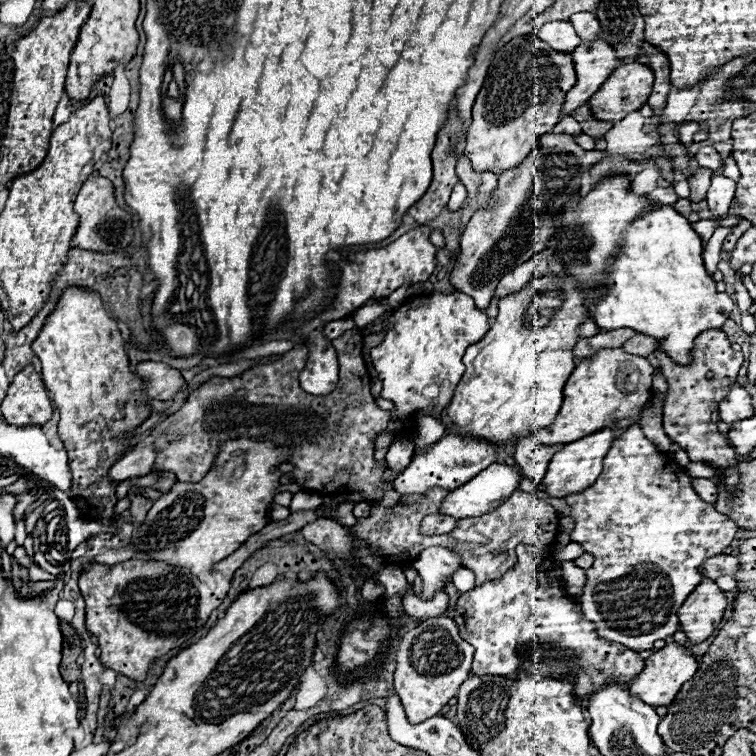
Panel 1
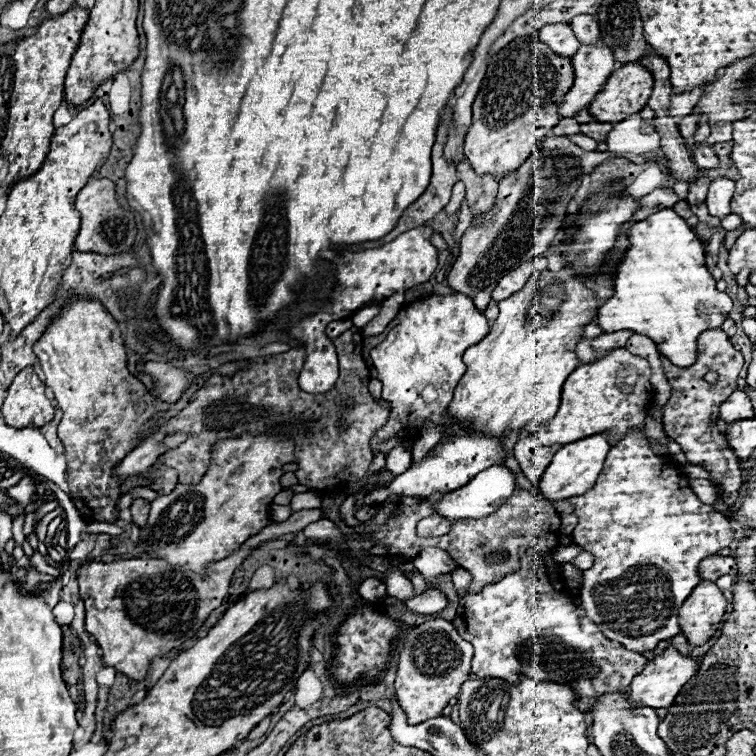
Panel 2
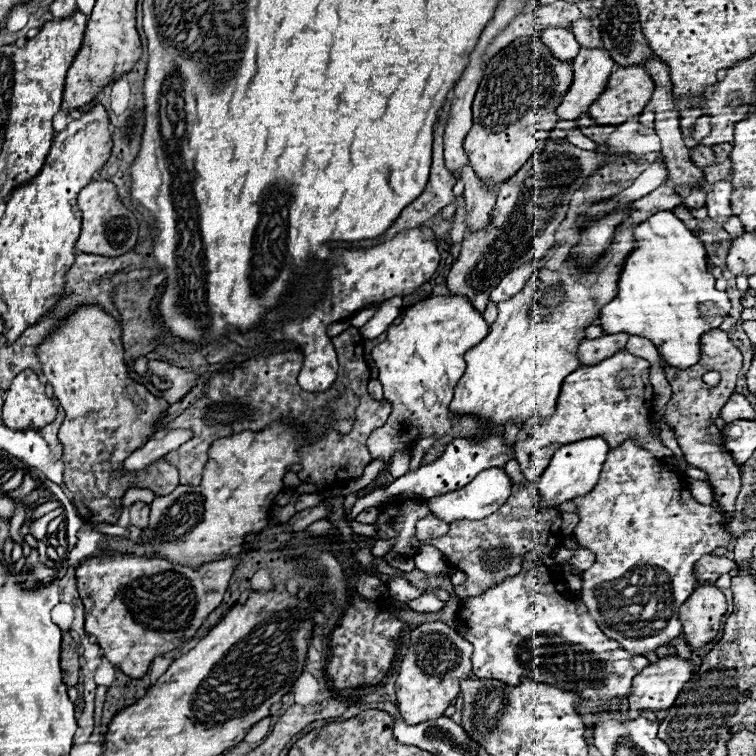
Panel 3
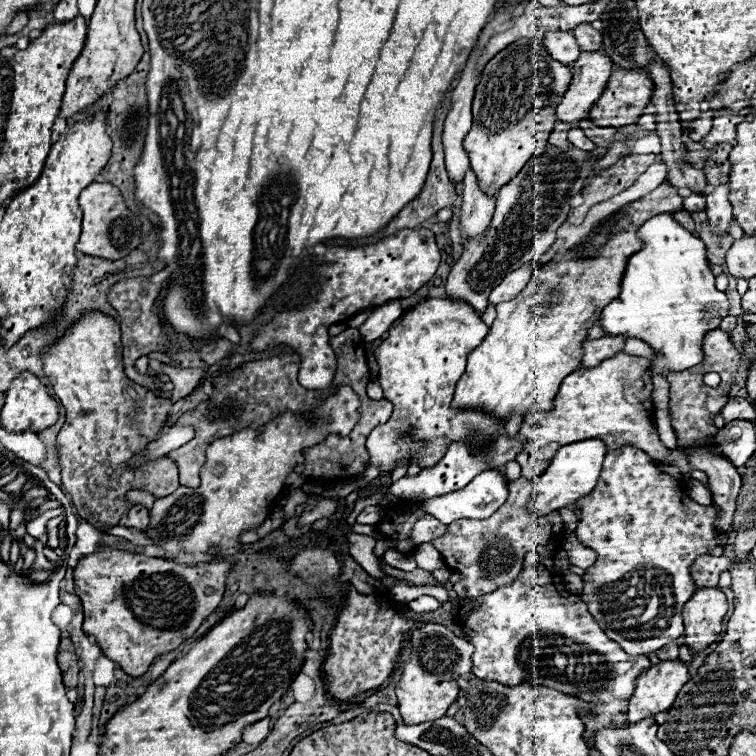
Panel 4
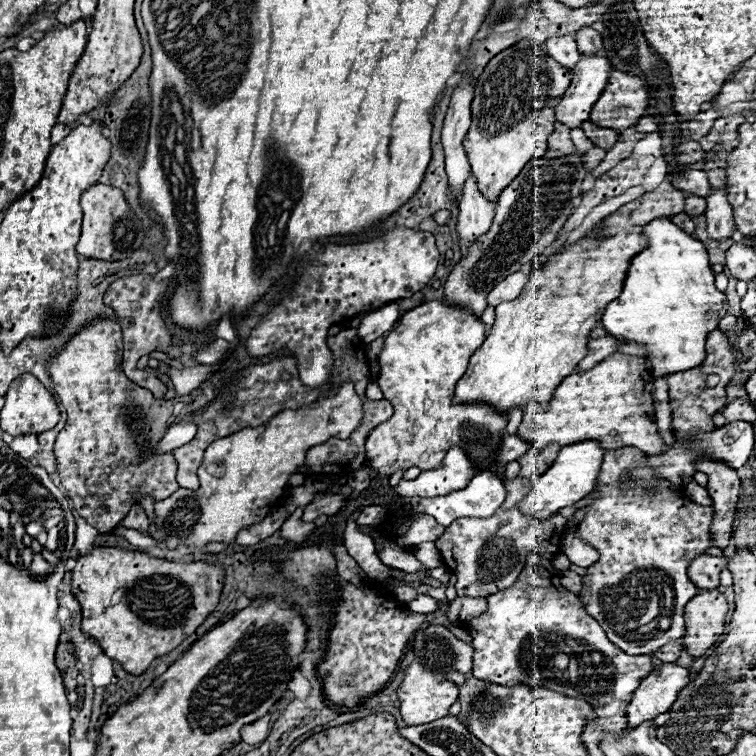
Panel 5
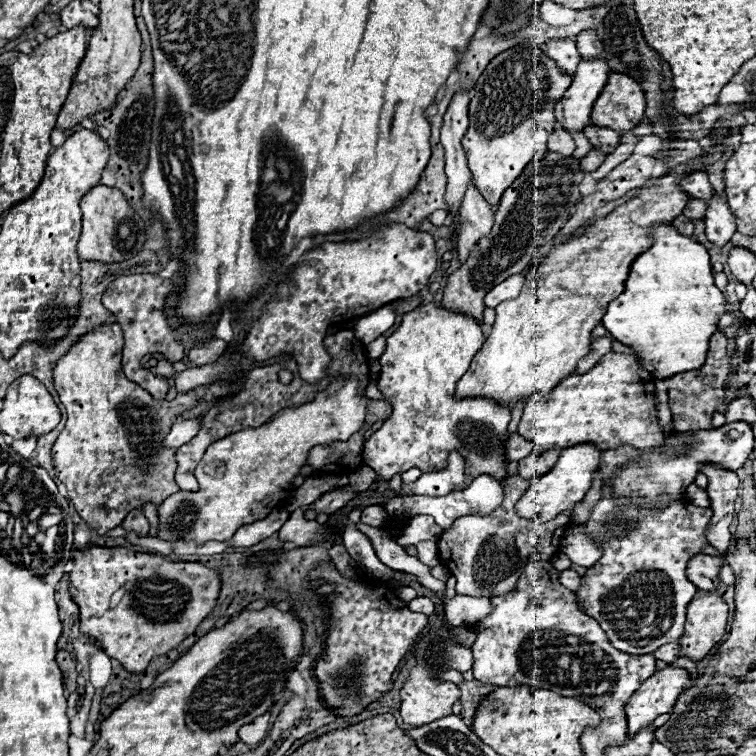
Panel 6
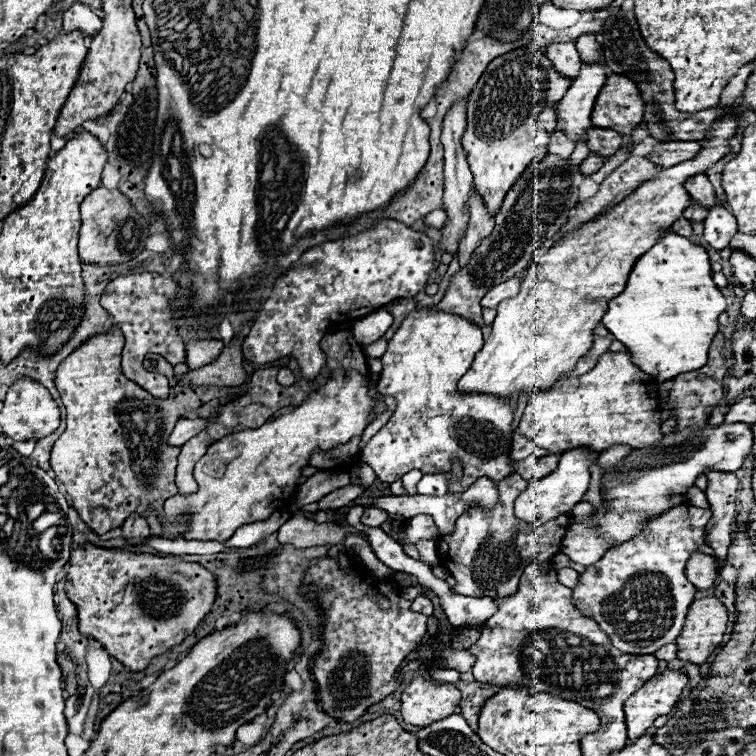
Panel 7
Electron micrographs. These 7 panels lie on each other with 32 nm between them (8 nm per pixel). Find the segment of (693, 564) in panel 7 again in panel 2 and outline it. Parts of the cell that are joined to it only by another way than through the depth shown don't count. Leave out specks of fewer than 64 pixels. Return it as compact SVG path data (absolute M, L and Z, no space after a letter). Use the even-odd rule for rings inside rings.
M708 556L700 562L698 572L702 580L718 580L724 574L732 574L736 570L736 558L732 556Z

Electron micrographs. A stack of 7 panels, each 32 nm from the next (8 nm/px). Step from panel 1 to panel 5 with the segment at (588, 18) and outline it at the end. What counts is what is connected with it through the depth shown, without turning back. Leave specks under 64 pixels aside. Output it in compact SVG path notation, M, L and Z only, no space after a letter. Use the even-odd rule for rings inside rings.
M580 28L576 32L576 42L582 54L598 54L602 50L602 38L594 28Z

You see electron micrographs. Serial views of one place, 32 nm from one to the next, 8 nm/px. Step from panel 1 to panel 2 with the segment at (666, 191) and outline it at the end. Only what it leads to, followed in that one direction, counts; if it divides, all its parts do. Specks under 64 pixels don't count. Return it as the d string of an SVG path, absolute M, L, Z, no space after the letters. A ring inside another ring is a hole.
M658 188L656 192L646 194L640 204L642 208L634 214L634 220L644 220L646 216L650 216L652 212L656 212L658 208L672 208L680 198L674 192L664 192L666 188Z

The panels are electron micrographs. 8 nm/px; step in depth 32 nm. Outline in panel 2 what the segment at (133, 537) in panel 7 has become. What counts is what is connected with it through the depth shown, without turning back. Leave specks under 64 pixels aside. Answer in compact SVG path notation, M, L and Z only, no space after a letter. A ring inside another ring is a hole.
M136 498L130 506L130 512L132 512L132 524L136 526L144 526L146 524L146 518L148 518L148 510L150 510L150 502L148 500L142 500L142 498Z

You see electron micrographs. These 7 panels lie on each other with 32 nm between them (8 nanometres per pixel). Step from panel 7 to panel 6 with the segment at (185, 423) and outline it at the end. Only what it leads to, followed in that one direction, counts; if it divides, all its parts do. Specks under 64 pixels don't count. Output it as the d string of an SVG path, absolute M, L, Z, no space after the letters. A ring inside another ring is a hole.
M178 420L168 436L164 438L162 446L164 448L180 448L180 444L186 444L188 440L192 440L192 436L196 436L196 432L200 430L200 422L198 420Z

